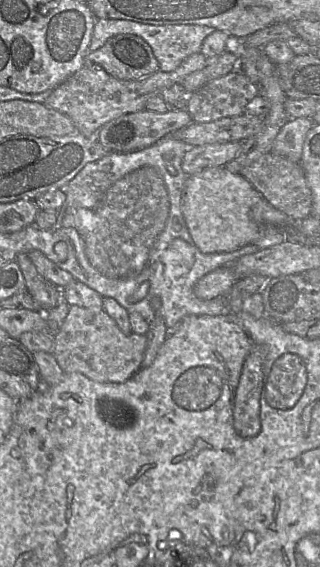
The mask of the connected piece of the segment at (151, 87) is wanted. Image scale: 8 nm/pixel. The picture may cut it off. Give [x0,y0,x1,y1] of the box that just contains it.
[44,53,207,137]

